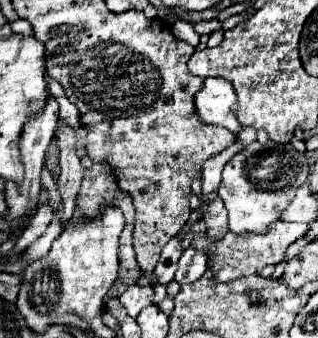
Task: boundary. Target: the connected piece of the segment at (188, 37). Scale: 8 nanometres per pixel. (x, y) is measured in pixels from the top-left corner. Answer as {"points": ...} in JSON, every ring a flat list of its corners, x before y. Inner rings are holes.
{"points":[[176,20,176,22,172,22,172,34,174,34,178,40,188,42,190,46,196,46,198,40,200,40,200,36,194,32,192,24,186,22,186,20]]}

